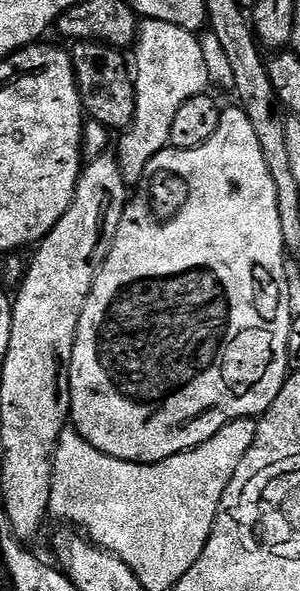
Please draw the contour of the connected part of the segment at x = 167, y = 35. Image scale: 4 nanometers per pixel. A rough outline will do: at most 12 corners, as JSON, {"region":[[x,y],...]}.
{"region":[[143,20],[134,122],[115,152],[138,185],[173,117],[209,81],[235,89],[217,36]]}

